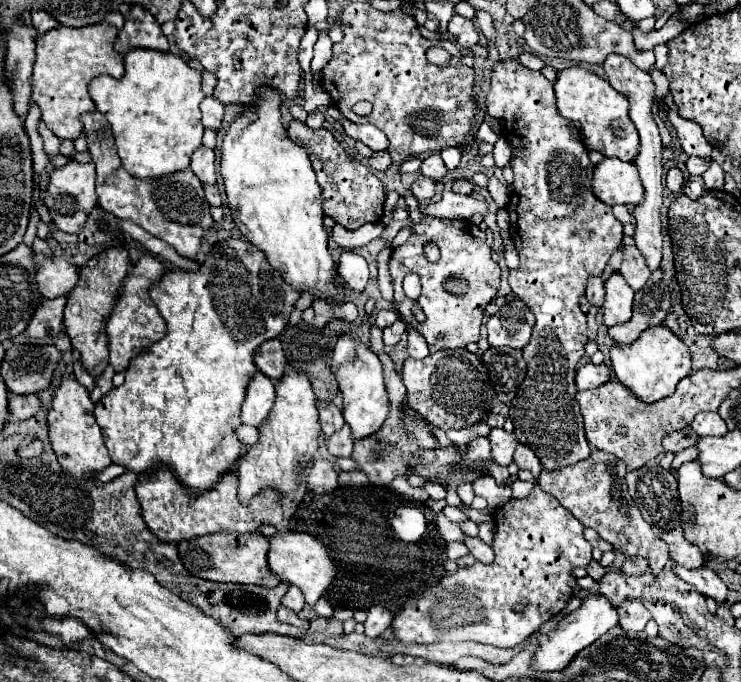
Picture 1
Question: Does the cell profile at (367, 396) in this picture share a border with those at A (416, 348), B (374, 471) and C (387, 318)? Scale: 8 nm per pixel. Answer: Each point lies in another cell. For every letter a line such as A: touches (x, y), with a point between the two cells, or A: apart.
A: apart
B: touches (386, 389)
C: apart

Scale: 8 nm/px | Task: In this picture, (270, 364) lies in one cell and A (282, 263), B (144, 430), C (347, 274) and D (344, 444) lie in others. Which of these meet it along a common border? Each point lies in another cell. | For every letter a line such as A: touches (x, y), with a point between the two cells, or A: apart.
A: apart
B: touches (259, 347)
C: apart
D: apart

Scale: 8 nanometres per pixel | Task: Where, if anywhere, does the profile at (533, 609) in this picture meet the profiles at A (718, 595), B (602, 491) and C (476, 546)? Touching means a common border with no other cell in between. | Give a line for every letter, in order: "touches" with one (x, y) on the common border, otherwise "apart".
A: apart
B: touches (561, 505)
C: touches (492, 560)

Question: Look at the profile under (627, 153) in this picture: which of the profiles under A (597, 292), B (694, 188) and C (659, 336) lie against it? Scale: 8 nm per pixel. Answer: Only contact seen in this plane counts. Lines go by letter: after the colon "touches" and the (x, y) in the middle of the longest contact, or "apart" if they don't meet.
A: apart
B: apart
C: apart

